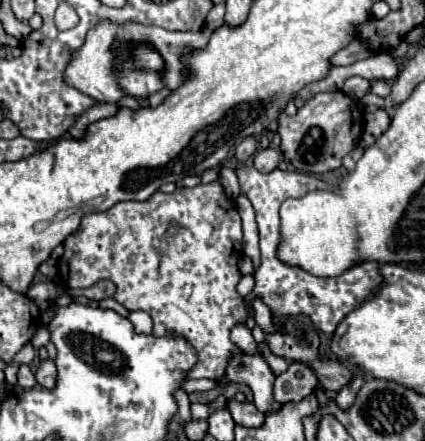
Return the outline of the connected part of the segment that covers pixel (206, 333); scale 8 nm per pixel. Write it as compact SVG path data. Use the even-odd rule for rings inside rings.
M220 183L196 185L192 189L178 187L172 195L156 191L146 201L118 203L114 209L102 213L90 213L82 219L78 231L64 241L64 255L60 259L60 277L72 287L90 287L100 279L112 279L118 287L118 303L128 311L146 311L154 321L154 335L182 335L198 351L198 363L186 371L188 379L212 379L224 377L230 353L236 353L236 345L230 341L230 329L246 321L246 311L236 285L240 281L238 261L242 257L242 223L234 203L224 195ZM108 225L126 227L130 235L122 235L128 243L114 243L116 237L108 235Z

